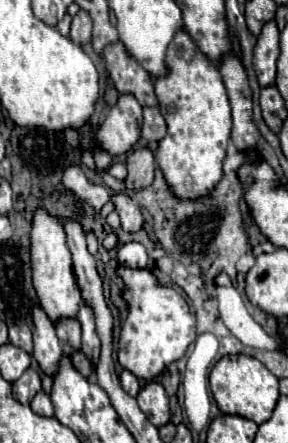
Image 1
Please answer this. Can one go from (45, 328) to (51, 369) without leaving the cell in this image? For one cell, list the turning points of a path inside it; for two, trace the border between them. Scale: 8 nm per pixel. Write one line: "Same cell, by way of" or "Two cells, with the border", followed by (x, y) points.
Same cell, by way of (57, 352)

